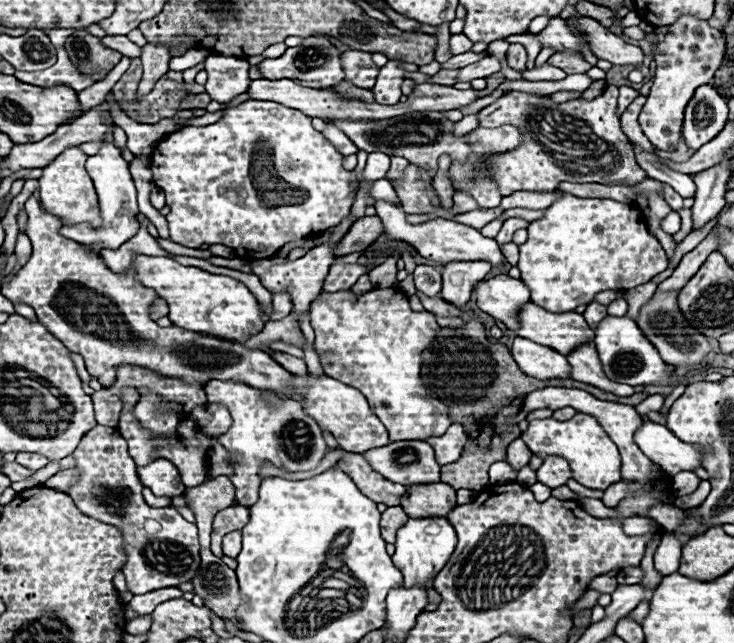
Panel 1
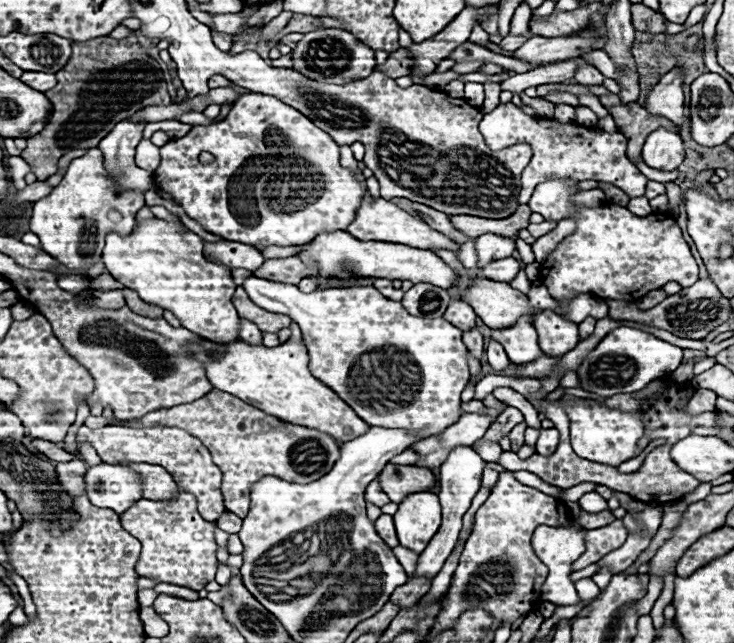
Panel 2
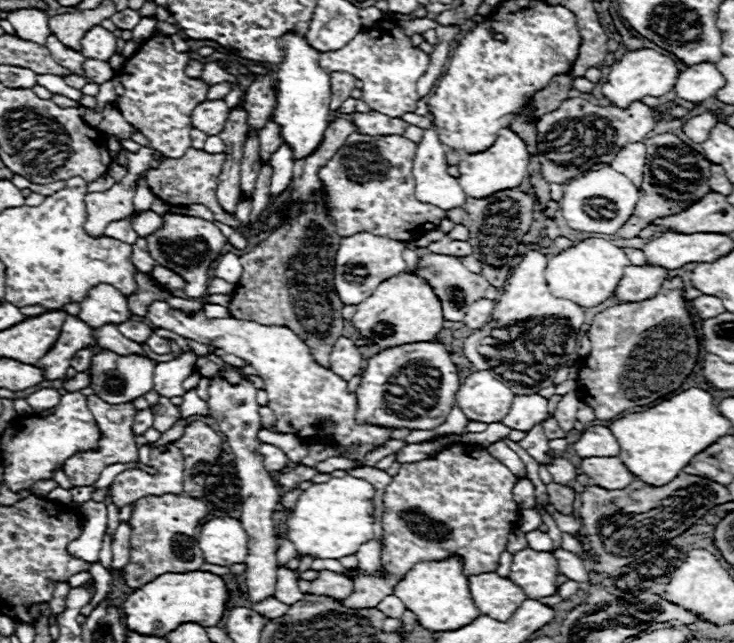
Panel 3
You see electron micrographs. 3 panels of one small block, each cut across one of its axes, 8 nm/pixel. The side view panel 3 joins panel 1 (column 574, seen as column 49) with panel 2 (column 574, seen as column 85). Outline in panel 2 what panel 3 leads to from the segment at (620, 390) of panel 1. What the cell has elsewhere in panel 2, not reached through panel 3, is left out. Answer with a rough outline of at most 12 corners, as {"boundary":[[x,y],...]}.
{"boundary":[[540,310],[534,326],[540,348],[564,356],[580,342],[578,324]]}

